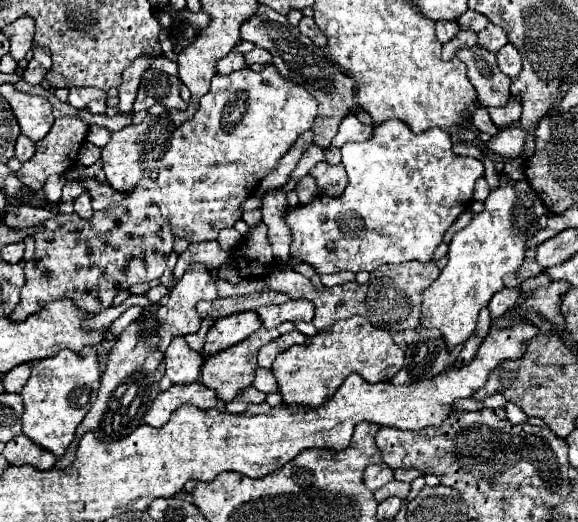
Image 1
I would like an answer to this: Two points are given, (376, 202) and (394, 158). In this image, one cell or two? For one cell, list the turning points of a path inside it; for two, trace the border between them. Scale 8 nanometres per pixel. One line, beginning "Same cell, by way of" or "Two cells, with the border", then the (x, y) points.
Same cell, by way of (374, 196)

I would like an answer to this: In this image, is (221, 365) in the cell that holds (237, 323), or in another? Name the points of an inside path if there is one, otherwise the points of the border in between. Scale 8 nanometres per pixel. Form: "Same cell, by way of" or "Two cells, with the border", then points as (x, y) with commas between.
Two cells, with the border (205, 359), (211, 359), (212, 356), (243, 342), (248, 336), (251, 336), (262, 327)

